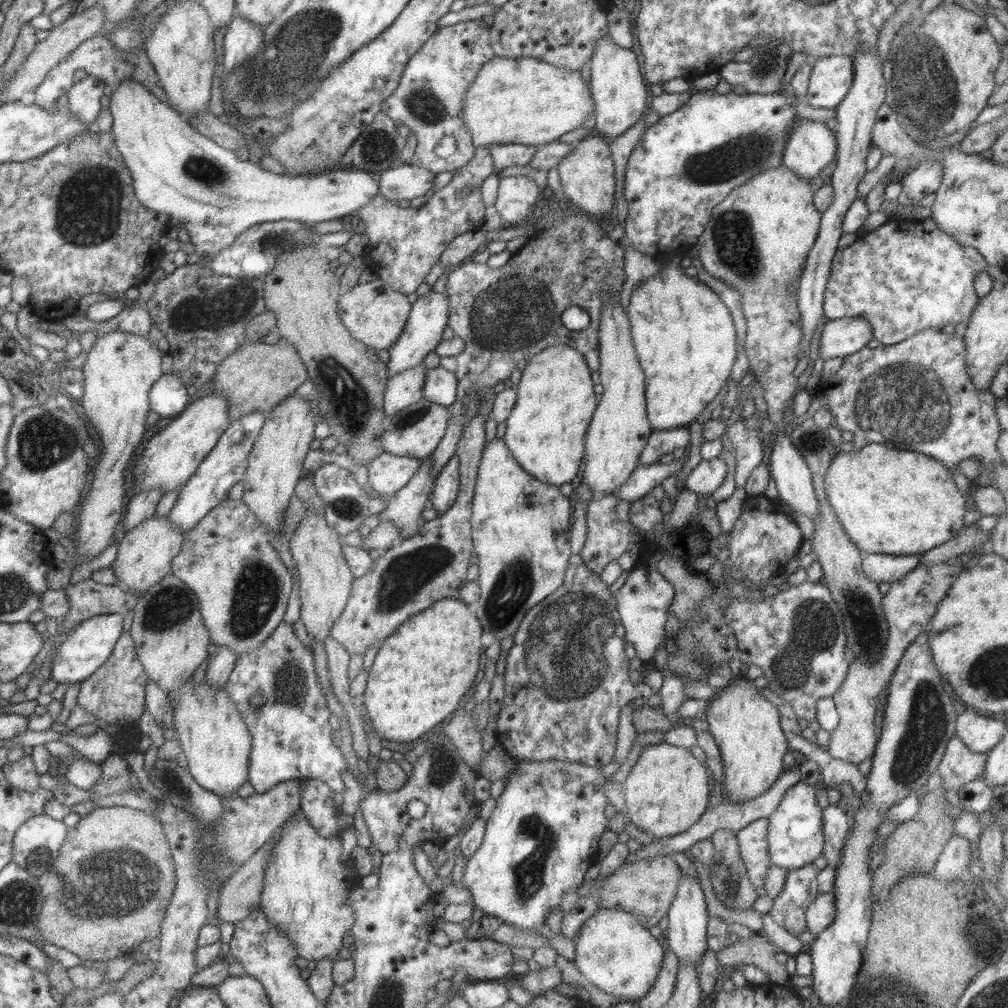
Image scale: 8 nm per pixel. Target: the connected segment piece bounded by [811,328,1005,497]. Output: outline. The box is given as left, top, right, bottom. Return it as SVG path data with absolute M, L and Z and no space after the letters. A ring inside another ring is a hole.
M934 328L918 330L909 338L892 345L879 343L875 348L863 347L842 357L837 372L820 381L819 386L811 391L812 398L823 398L823 406L833 414L835 428L852 434L855 450L869 443L889 446L889 442L897 442L901 450L917 450L917 453L926 454L951 470L955 486L965 497L971 494L974 484L990 485L987 474L991 474L995 466L1005 464L995 447L1001 433L995 417L996 398L989 389L980 391L974 387L965 364L965 347L961 337ZM971 456L976 456L983 469L983 475L974 481L969 481L956 470L961 460Z

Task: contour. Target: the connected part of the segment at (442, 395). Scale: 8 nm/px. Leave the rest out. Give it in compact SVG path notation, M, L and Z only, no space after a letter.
M424 368L421 392L423 399L449 409L455 403L457 379L446 368Z

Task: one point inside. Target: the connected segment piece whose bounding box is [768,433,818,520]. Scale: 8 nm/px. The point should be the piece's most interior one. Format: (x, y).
(793, 481)

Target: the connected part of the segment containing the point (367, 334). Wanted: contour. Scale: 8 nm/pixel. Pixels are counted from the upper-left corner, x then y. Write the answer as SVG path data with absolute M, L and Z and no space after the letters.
M379 277L369 282L356 283L352 288L343 291L336 301L336 313L341 324L356 341L374 350L387 350L397 340L412 305L405 294L393 290Z

